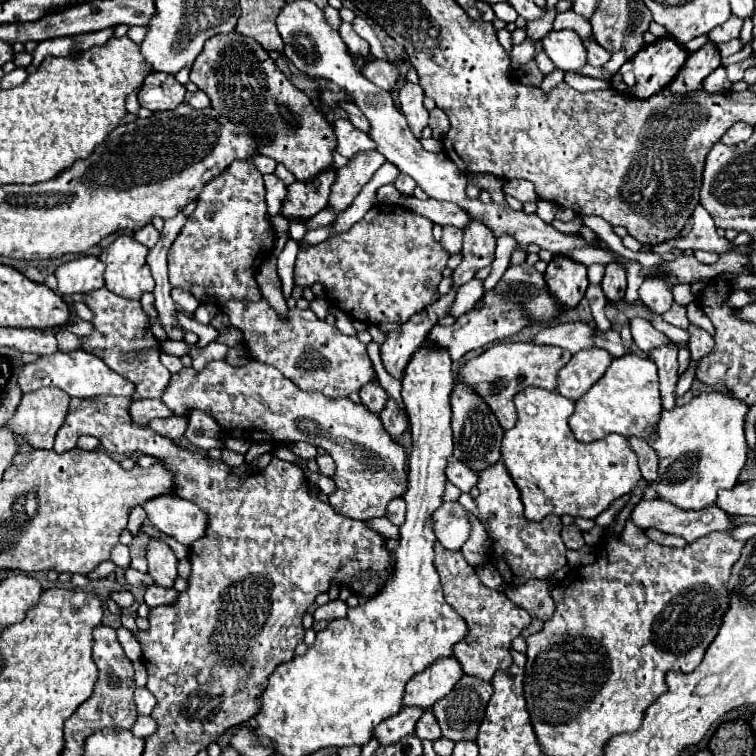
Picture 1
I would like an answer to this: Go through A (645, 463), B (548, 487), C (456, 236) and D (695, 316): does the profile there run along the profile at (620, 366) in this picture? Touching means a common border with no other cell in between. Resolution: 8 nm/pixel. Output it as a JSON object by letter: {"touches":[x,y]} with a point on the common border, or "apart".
{"A":{"touches":[638,437]},"B":{"touches":[593,441]},"C":"apart","D":"apart"}

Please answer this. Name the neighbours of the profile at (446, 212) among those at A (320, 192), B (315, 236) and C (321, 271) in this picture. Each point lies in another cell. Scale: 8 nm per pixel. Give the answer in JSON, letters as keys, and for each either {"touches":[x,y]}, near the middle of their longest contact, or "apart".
{"A":"apart","B":"apart","C":{"touches":[416,213]}}

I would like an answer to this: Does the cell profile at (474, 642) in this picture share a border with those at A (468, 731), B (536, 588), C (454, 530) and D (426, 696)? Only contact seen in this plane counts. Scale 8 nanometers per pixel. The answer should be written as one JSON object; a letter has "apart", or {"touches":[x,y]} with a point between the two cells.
{"A":{"touches":[477,677]},"B":{"touches":[517,605]},"C":{"touches":[447,547]},"D":{"touches":[460,664]}}

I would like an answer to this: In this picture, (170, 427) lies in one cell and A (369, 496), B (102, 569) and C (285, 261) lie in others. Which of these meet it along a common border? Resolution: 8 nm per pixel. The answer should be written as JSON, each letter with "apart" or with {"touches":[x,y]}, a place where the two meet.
{"A":{"touches":[180,415]},"B":"apart","C":"apart"}

